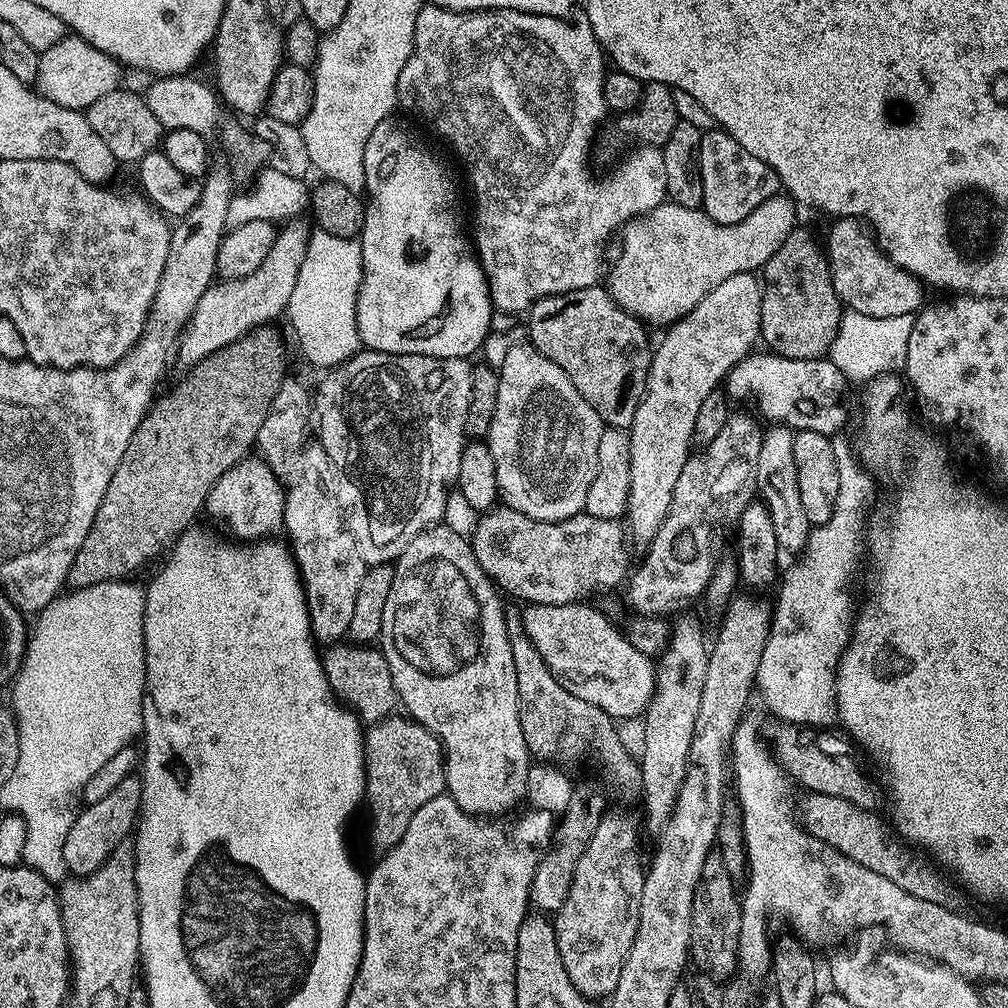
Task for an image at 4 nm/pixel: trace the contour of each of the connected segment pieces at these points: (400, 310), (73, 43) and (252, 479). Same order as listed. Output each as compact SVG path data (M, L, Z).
M389 118L381 122L370 135L365 146L365 186L366 207L364 210L364 229L360 231L358 241L361 246L364 277L361 279L357 294L357 328L361 345L373 352L386 354L418 354L434 358L468 358L471 352L479 353L484 347L484 339L494 324L494 309L488 280L484 276L484 268L476 257L473 241L464 233L464 224L460 221L460 212L456 209L456 192L452 189L452 180L446 169L440 165L440 160L432 152L427 152L406 129L395 124L395 119Z
M65 34L58 42L54 42L54 46L40 53L40 69L34 88L58 106L87 110L94 102L98 102L98 98L106 98L106 94L121 87L120 72L122 65L110 54L98 51L81 36Z
M249 454L230 466L210 490L203 511L209 512L226 531L229 537L240 542L267 540L277 535L284 527L285 489L277 480L270 466L259 455Z

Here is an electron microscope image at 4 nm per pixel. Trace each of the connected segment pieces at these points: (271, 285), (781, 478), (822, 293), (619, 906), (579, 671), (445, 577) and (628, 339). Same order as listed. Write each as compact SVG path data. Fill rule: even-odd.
M292 218L277 231L274 246L270 246L270 254L266 254L262 266L258 266L258 270L254 270L254 274L241 280L225 280L213 283L212 287L206 290L206 294L202 294L202 298L198 298L198 306L194 310L194 314L188 319L184 331L180 334L180 342L174 357L177 365L180 363L184 370L190 370L195 364L202 363L207 356L230 346L247 332L253 332L256 328L271 325L276 322L279 316L281 319L287 313L290 294L294 292L294 282L298 282L300 277L300 267L308 253L308 243L311 241L313 233L309 221L305 220L304 218Z
M771 425L763 433L757 464L755 489L759 499L770 511L774 534L778 537L781 549L785 552L800 553L807 547L812 534L812 525L803 511L799 497L798 474L795 469L793 438L795 433L787 425Z
M820 263L818 270L810 276L805 276L798 288L792 288L786 298L786 314L784 314L784 298L780 294L770 296L768 300L761 300L760 304L760 335L763 343L775 355L785 356L791 360L819 360L831 349L834 342L836 328L840 325L842 305L836 296L832 280L828 277L827 266L822 268ZM810 284L810 293L808 293ZM814 290L814 297L810 294Z
M616 808L613 810L605 811L601 821L598 822L598 828L594 829L592 834L587 837L586 842L588 845L585 848L579 849L579 858L577 868L574 870L573 881L570 882L569 893L566 894L566 900L562 902L562 906L554 916L554 925L556 930L556 938L558 944L558 953L561 955L562 962L565 964L566 974L570 976L570 981L577 987L582 995L591 998L601 998L600 996L607 997L612 989L616 986L616 976L622 974L622 966L626 954L630 950L630 946L634 942L634 934L638 930L638 906L642 906L642 886L644 885L644 874L646 871L645 865L640 865L640 856L636 851L640 848L640 828L642 832L642 824L632 812L627 812L624 808Z
M545 604L527 605L521 613L524 632L534 642L535 649L542 655L543 661L550 667L558 682L576 698L601 709L614 720L632 720L641 717L655 694L655 661L644 654L628 640L623 631L601 609L596 610L591 604Z
M441 522L420 532L406 546L406 550L395 561L393 584L387 595L386 608L382 613L382 626L378 639L379 651L383 652L386 662L390 666L392 681L396 687L396 695L403 711L416 723L426 730L433 732L440 740L440 747L444 749L444 782L447 795L451 796L462 810L481 818L500 818L503 812L508 812L521 799L525 799L528 791L528 770L530 767L530 753L524 731L520 725L520 695L518 694L518 678L514 670L514 658L510 650L510 638L504 621L505 605L500 605L502 599L491 578L484 573L482 566L478 566L478 558L474 558L469 537Z
M604 286L542 298L528 309L526 319L527 339L550 362L566 370L566 378L574 382L578 394L590 402L601 421L607 427L631 429L654 351L653 345L648 345L649 329L618 306Z

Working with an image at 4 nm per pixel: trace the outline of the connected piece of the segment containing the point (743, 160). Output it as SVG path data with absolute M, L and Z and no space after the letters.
M719 126L705 131L696 151L696 164L702 178L702 211L719 224L737 224L746 219L762 202L781 191L778 174L766 162L754 158L729 132Z

